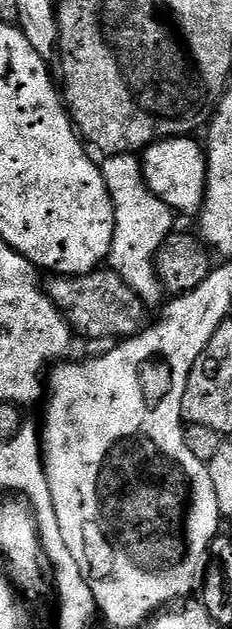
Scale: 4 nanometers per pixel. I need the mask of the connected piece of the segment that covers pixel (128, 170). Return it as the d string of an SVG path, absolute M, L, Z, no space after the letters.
M138 155L109 156L102 161L101 167L115 211L115 237L109 257L110 271L118 274L143 299L144 304L154 306L165 296L163 283L156 272L155 258L167 236L176 227L176 213L157 194L153 194L153 190L149 190Z

